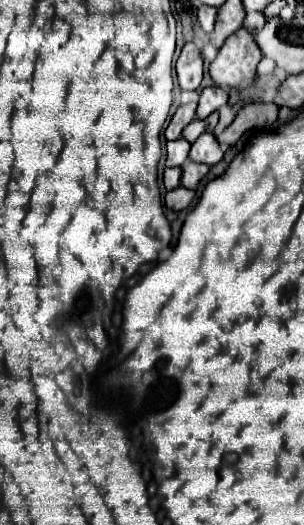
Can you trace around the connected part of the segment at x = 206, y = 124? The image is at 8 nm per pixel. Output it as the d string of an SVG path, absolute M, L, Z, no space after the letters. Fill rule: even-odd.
M214 111L214 113L212 113L210 117L206 117L206 119L194 119L194 121L182 131L182 137L188 139L190 143L194 143L204 131L212 131L216 123L218 123L218 111Z

